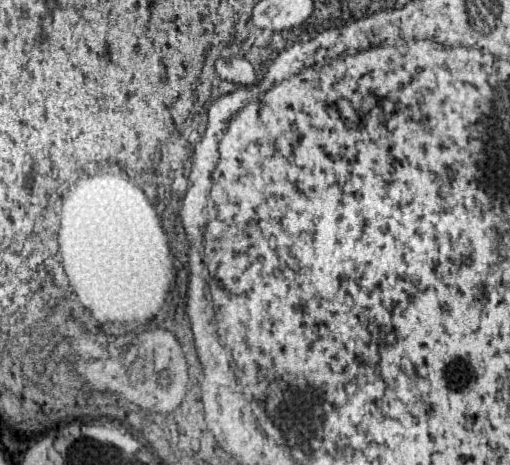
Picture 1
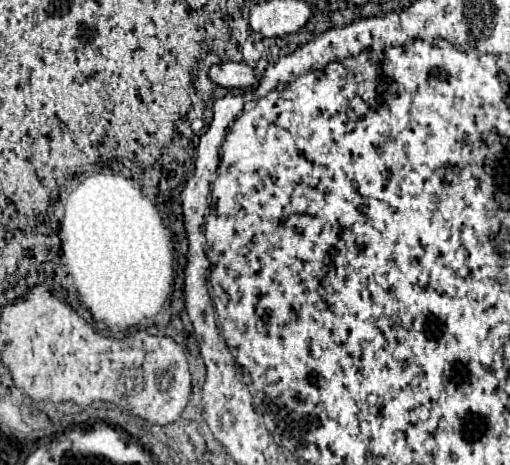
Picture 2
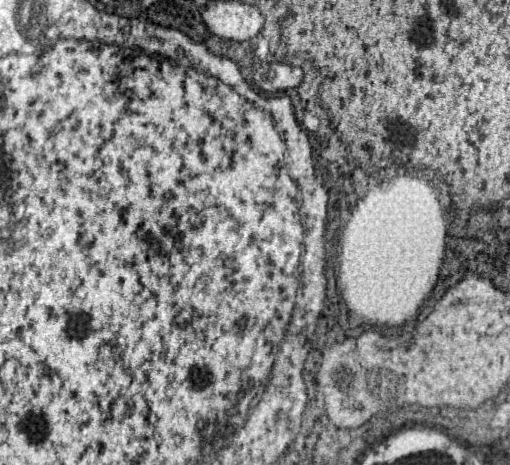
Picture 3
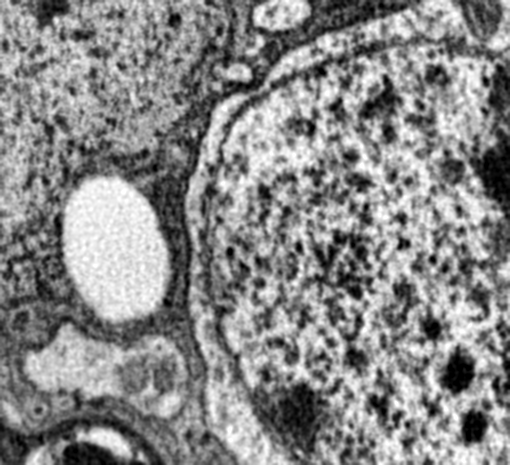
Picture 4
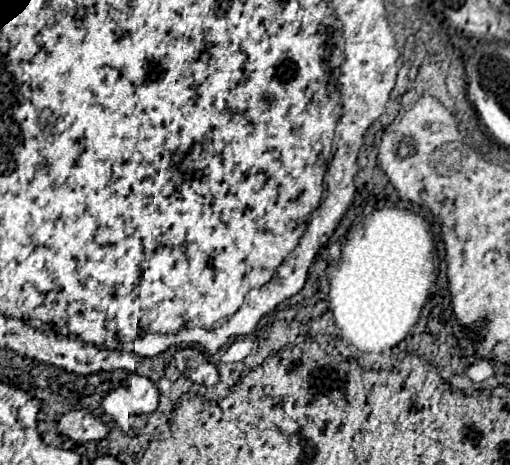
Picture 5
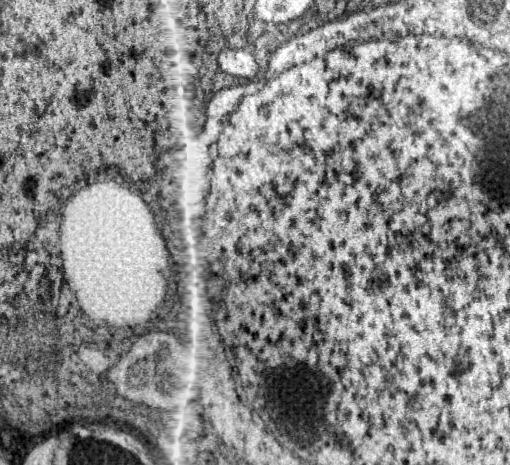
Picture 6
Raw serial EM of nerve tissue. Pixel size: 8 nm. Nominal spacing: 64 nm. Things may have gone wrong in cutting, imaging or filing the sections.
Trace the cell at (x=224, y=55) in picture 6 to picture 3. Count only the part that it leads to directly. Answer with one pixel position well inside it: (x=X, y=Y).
(x=269, y=77)

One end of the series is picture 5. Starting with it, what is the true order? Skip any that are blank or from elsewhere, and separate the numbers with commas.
5, 3, 2, 4, 1, 6

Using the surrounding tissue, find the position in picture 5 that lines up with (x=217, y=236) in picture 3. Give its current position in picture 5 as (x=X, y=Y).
(x=226, y=201)

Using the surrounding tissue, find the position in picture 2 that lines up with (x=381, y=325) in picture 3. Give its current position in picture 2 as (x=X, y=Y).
(x=128, y=325)

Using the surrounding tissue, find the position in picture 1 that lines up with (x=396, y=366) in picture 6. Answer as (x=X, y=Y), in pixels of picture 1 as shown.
(x=396, y=372)

